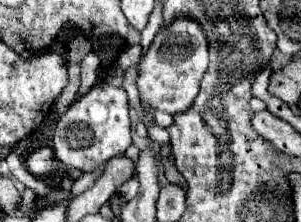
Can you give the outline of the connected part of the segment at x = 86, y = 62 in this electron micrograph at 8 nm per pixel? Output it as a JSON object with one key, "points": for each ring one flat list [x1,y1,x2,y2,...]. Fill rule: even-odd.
{"points":[[92,50,82,60,81,63,81,86,77,98,72,102,75,103,81,99,97,83,96,72,100,66,101,60,96,51]]}

